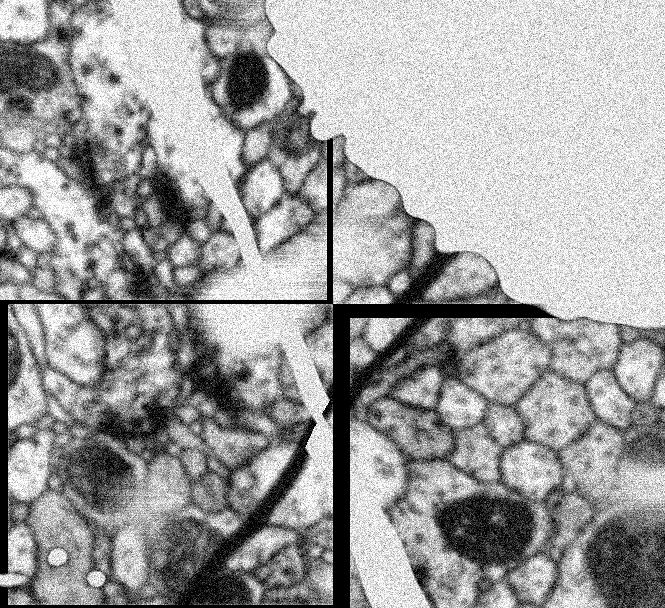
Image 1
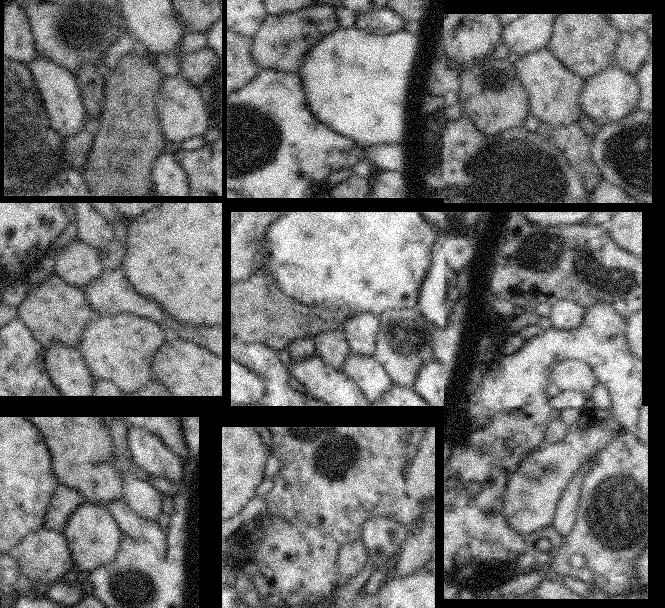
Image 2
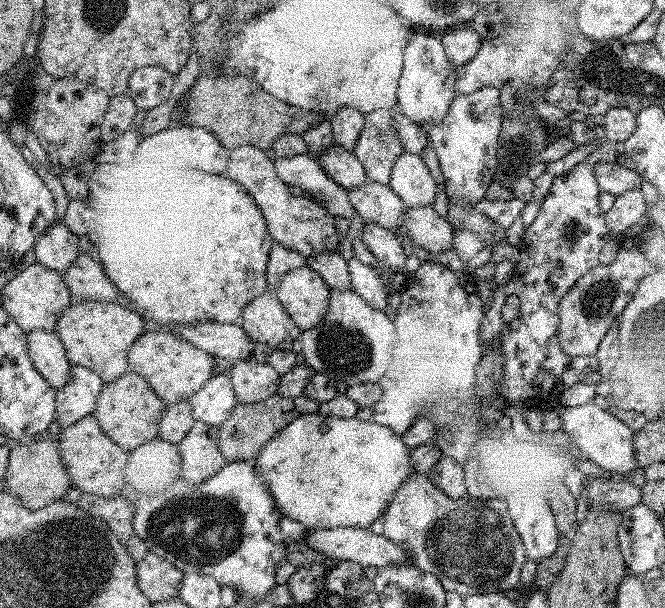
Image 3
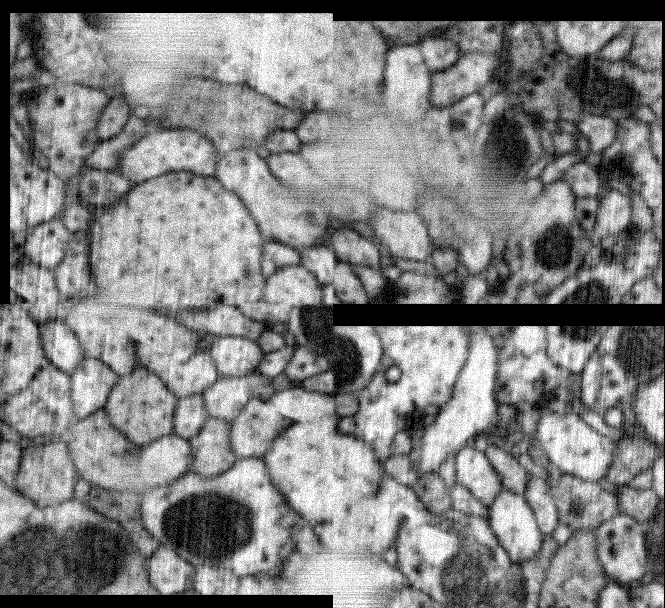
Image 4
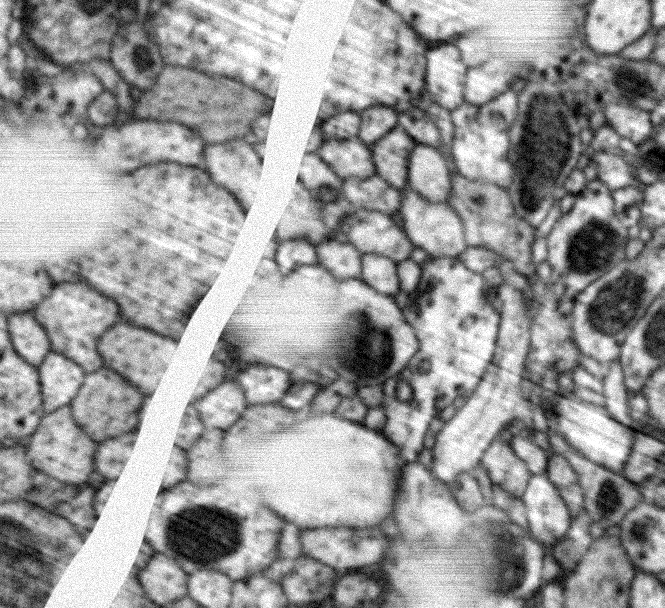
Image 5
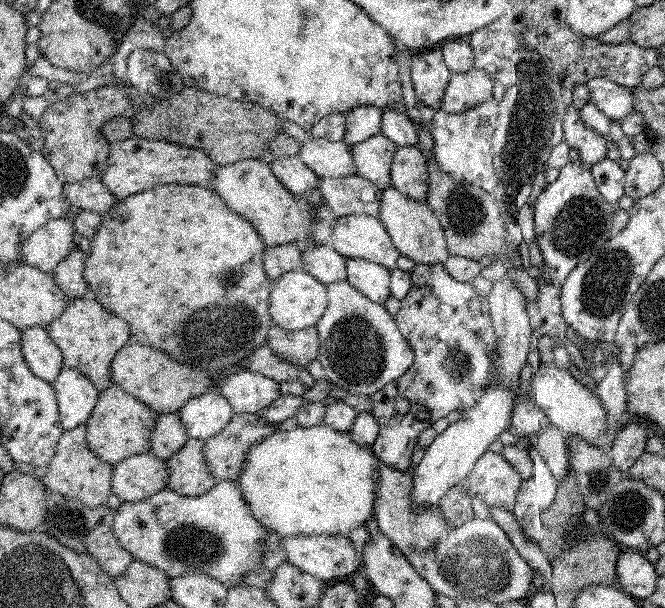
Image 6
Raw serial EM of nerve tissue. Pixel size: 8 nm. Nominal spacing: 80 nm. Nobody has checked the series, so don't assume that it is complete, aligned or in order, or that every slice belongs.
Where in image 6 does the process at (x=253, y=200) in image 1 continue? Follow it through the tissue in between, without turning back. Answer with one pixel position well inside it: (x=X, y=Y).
(x=410, y=170)

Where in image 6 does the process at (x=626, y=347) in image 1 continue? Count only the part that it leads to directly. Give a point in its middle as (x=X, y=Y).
(x=43, y=353)

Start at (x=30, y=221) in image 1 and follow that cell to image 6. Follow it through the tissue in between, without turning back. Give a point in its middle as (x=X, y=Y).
(x=645, y=175)

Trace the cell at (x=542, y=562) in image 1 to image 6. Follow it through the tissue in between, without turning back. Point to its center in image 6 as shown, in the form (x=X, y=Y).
(x=143, y=587)

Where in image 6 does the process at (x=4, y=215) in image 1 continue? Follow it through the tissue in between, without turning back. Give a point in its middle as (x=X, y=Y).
(x=592, y=147)

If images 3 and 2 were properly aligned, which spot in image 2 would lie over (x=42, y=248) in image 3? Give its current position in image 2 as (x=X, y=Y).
(x=57, y=256)

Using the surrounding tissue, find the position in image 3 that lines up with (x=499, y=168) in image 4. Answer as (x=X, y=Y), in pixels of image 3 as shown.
(x=519, y=158)

